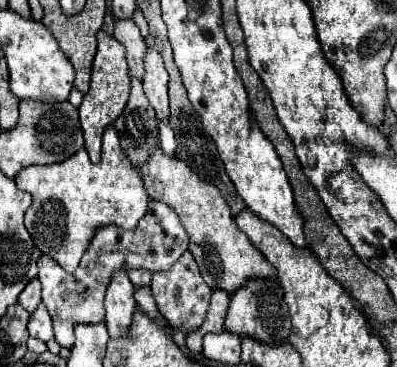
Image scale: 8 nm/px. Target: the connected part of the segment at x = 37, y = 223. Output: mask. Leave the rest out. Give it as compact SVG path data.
M106 127L102 139L102 159L92 163L86 149L56 165L24 167L16 175L16 185L32 195L32 205L24 215L24 225L42 255L54 259L64 271L74 271L100 225L118 225L134 231L148 207L148 193L138 171L128 167L128 157L120 151L114 127Z

